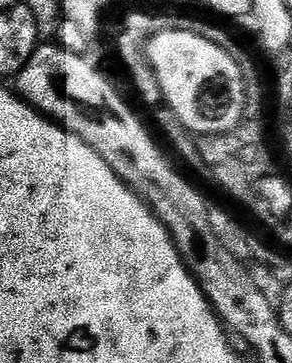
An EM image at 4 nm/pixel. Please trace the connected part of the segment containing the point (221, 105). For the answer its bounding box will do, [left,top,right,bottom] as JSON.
[147,30,245,136]

